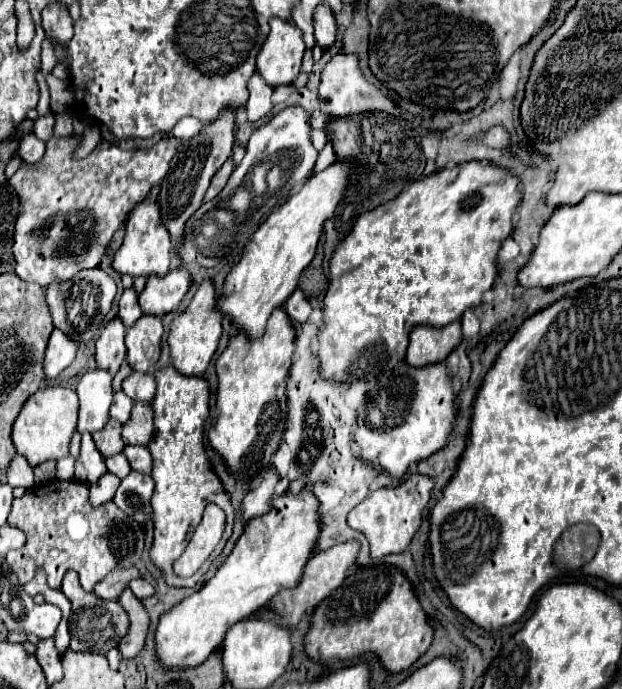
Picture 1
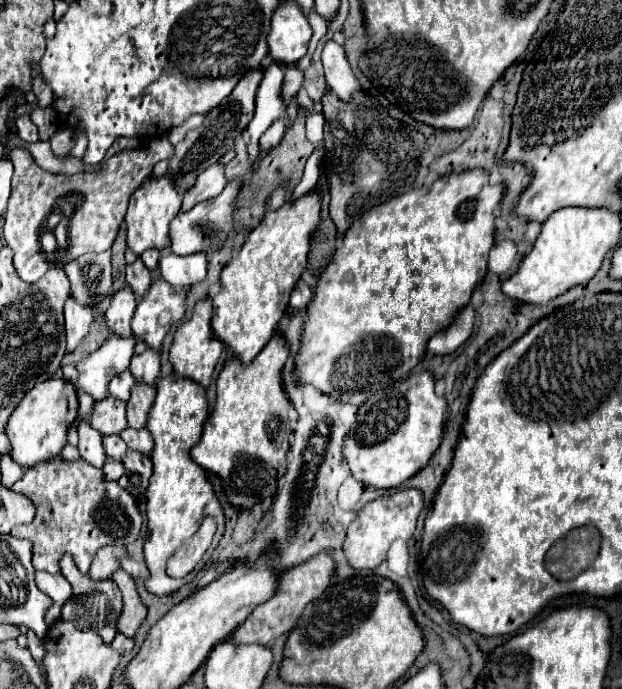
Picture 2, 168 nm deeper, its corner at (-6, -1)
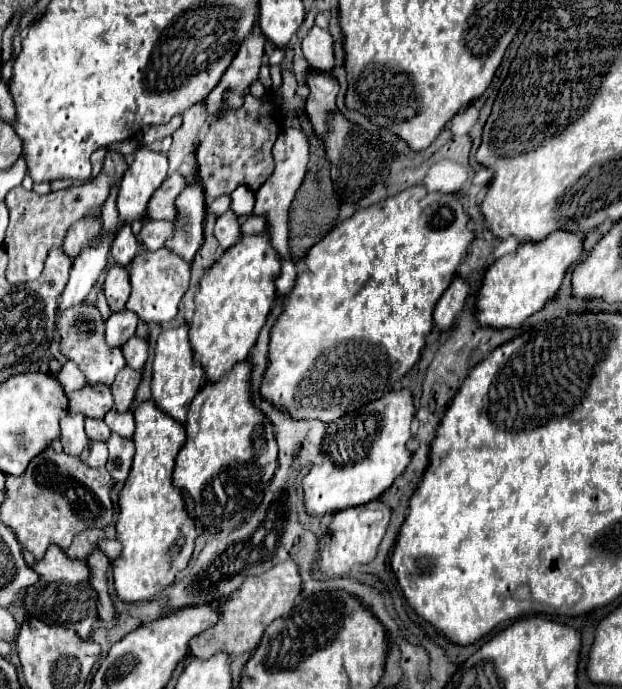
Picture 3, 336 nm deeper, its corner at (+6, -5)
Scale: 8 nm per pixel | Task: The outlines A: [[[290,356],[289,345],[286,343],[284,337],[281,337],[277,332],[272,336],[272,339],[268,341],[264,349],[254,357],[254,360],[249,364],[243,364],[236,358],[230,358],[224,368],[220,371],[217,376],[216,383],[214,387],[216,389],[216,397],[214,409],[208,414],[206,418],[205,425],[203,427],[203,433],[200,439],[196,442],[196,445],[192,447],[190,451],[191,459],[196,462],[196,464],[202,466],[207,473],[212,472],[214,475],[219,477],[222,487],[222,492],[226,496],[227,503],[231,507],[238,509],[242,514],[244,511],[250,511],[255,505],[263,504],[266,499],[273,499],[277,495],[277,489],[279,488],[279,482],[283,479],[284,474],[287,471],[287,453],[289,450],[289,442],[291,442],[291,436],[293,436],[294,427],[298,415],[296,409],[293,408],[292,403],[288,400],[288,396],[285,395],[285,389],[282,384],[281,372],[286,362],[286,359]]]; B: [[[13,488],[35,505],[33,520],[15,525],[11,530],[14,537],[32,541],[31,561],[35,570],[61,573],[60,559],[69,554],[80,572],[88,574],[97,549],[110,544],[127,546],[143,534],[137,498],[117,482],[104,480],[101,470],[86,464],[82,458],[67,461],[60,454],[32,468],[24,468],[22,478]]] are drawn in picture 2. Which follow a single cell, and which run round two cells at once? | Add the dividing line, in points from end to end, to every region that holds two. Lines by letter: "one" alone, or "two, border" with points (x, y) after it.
A: one
B: one

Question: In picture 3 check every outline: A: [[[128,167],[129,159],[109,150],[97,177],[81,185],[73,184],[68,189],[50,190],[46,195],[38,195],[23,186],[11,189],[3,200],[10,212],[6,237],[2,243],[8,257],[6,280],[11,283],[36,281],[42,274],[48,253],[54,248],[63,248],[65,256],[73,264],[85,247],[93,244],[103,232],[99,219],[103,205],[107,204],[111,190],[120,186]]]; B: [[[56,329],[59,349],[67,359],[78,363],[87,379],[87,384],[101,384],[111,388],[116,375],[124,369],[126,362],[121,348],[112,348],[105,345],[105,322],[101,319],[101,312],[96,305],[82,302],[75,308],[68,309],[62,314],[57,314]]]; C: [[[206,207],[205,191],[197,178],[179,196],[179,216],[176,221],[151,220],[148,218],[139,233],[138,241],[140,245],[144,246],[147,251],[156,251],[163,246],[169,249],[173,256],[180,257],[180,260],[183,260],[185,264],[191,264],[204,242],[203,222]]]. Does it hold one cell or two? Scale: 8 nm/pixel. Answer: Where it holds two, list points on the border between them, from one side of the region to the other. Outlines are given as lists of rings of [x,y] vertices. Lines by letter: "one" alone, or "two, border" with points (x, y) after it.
A: two, border (98, 218), (87, 217), (78, 220), (67, 231), (62, 243), (63, 247)
B: one
C: two, border (175, 222), (176, 232), (163, 246)

